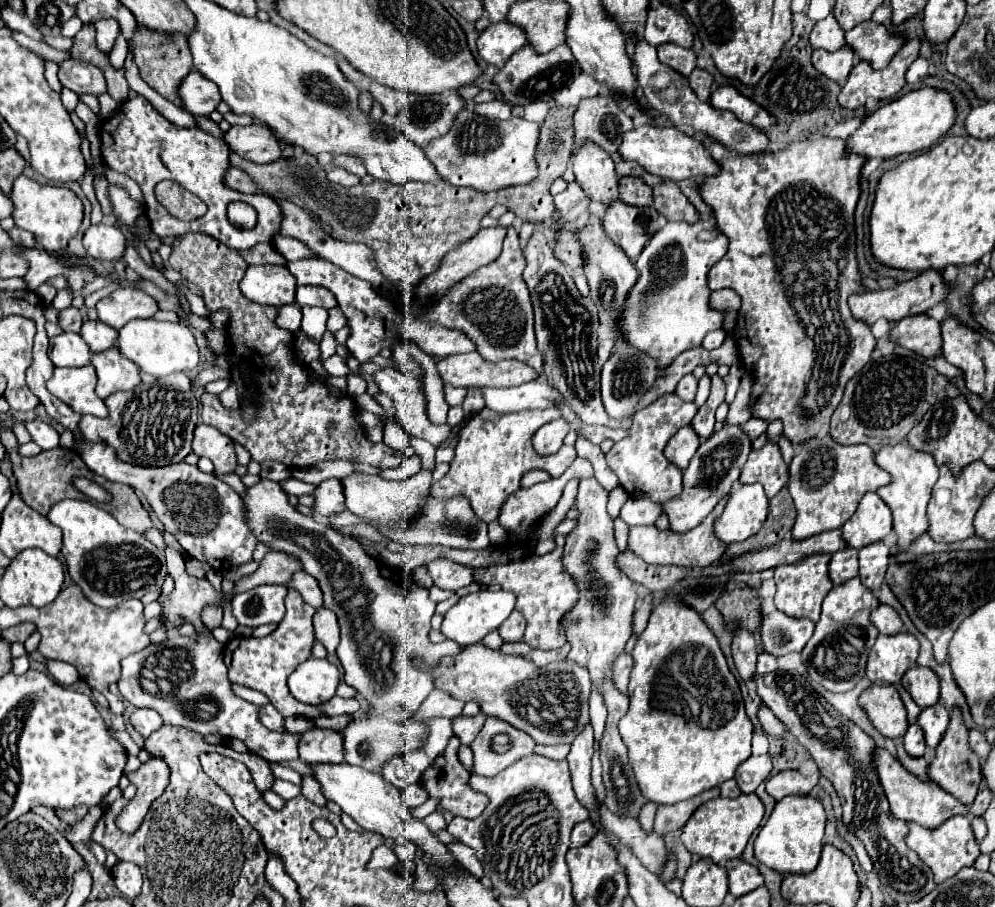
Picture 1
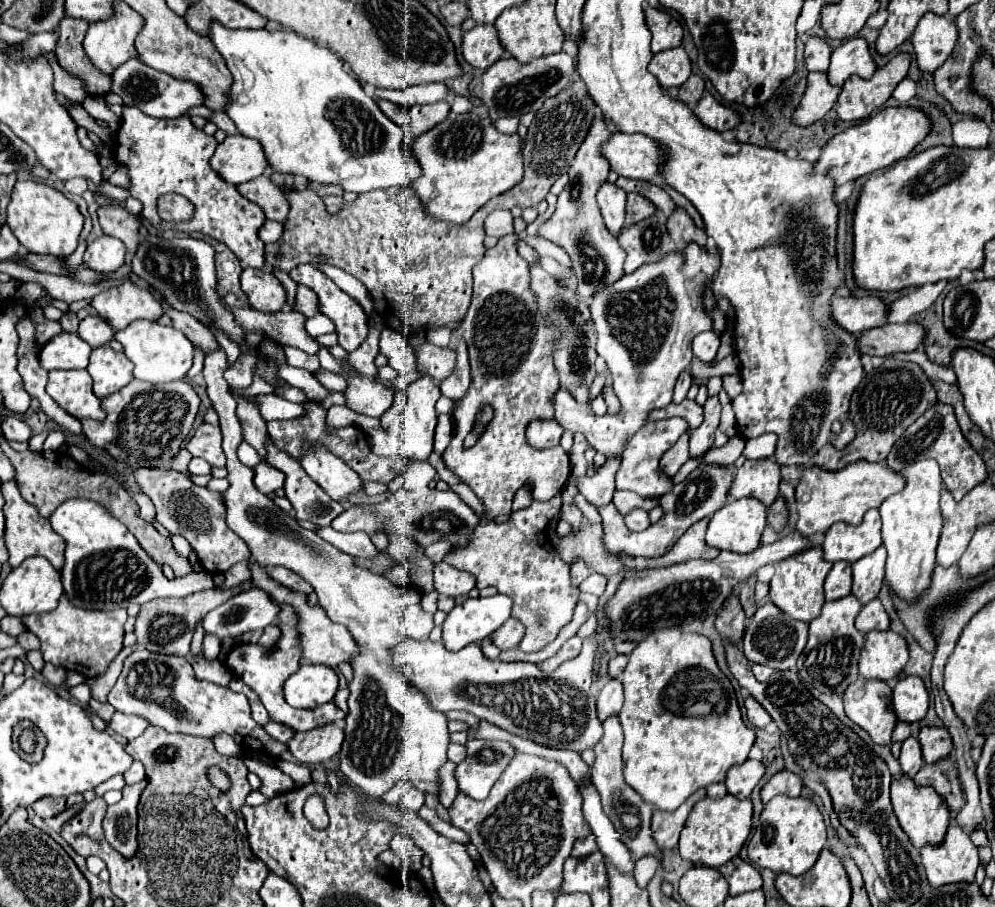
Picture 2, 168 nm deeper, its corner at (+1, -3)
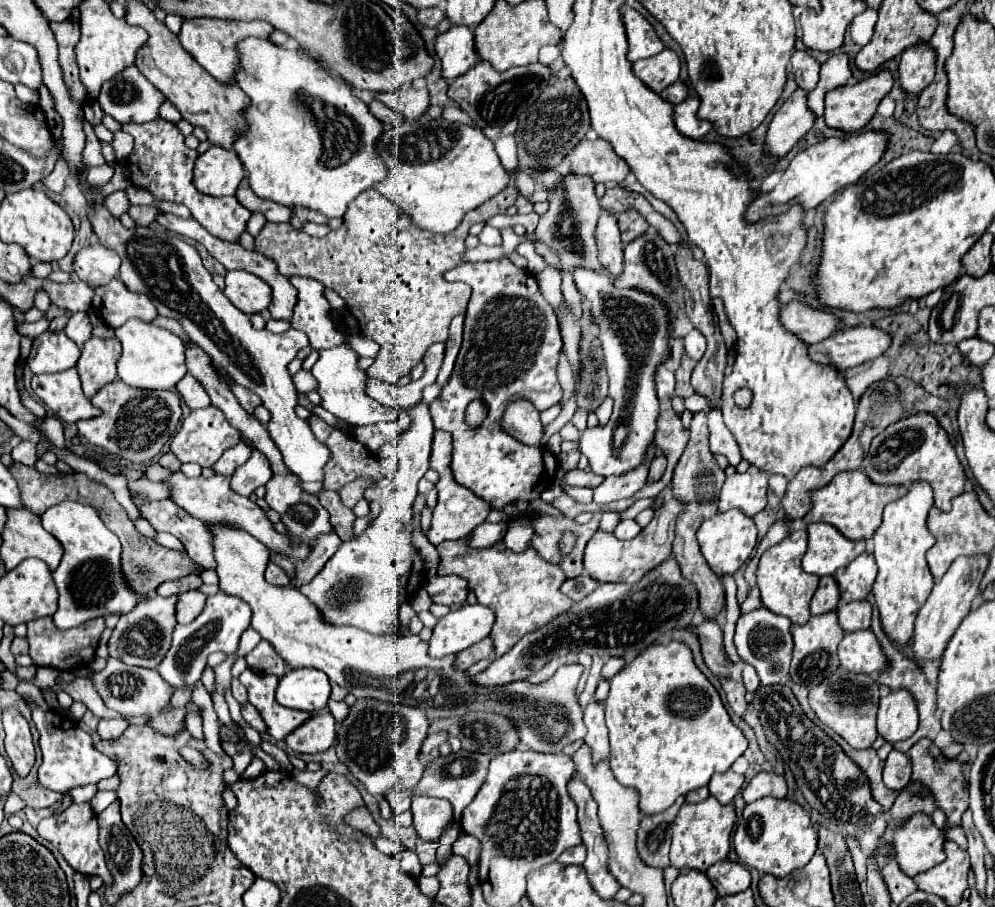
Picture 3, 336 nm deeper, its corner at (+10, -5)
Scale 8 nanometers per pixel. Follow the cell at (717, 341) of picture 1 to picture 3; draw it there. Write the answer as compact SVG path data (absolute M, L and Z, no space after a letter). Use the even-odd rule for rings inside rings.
M692 329L686 337L684 337L684 347L686 347L686 355L694 361L700 361L704 351L706 351L706 339L702 337L700 331Z

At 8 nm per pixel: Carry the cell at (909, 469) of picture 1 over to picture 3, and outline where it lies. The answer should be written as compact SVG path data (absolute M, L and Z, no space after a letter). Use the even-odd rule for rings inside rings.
M916 481L908 487L908 493L898 501L886 505L882 513L882 525L874 531L874 557L878 563L878 577L874 581L874 597L880 611L882 627L894 645L906 645L914 633L914 621L918 609L926 603L934 577L926 563L926 551L934 545L934 535L928 531L926 519L934 505L934 495L928 481Z

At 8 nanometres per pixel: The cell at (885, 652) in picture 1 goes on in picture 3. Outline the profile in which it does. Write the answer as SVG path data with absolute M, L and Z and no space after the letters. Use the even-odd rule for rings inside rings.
M870 629L846 633L838 647L838 657L840 665L850 673L880 673L882 665L886 665L886 655Z

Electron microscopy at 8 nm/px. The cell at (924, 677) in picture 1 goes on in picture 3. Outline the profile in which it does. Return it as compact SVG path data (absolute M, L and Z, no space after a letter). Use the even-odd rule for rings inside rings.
M906 689L890 691L886 697L880 697L878 705L878 733L890 741L908 739L918 727L918 709L914 699Z

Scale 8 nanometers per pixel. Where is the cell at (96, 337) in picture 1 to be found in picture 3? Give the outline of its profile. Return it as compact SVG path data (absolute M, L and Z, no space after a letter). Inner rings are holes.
M72 313L64 331L76 345L82 347L92 337L92 325L88 321L88 315L86 313Z

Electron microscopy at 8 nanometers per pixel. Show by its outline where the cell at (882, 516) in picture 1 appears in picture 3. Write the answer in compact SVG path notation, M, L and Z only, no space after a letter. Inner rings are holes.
M814 523L808 525L808 551L802 559L802 569L818 577L834 575L864 551L866 539L850 541L832 525Z

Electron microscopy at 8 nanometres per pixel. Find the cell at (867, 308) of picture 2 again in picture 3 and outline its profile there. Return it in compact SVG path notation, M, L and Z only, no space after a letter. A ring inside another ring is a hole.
M798 301L788 303L782 309L780 321L788 331L798 335L808 345L824 341L826 337L836 333L840 325L840 319L832 315L830 311L816 309L806 303L798 303Z

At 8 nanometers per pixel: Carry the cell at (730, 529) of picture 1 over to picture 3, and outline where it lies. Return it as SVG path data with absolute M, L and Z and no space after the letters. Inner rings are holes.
M730 509L726 513L716 513L714 517L710 517L696 533L698 537L698 545L702 555L706 557L710 569L716 575L724 575L724 573L734 573L738 571L738 567L742 563L748 561L750 553L756 547L756 525L752 521L752 517L742 515L740 509Z

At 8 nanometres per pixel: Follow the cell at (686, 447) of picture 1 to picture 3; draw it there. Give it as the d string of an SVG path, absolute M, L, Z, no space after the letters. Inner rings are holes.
M658 455L658 457L652 461L652 465L650 465L648 483L654 483L654 481L658 481L658 479L664 475L664 471L666 471L666 465L668 465L668 459L666 459L666 455Z

